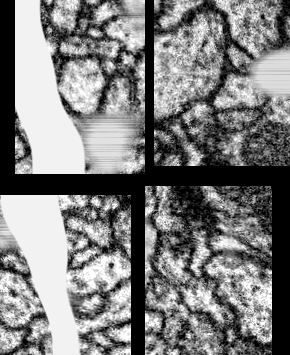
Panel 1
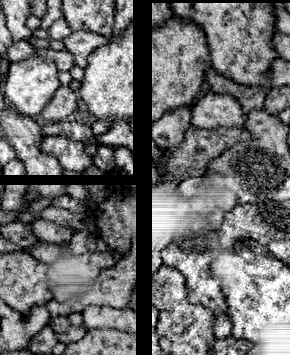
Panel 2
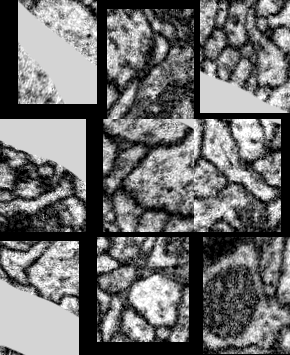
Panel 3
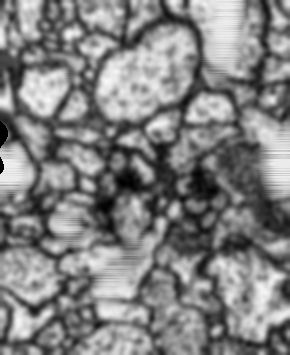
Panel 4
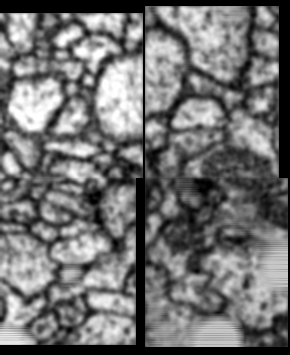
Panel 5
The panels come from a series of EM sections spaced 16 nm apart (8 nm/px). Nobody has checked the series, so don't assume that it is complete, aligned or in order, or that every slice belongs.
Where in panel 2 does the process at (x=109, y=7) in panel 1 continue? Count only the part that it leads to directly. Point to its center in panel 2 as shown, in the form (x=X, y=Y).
(x=59, y=30)

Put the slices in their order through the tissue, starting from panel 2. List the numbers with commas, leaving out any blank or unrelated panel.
2, 4, 5, 3, 1

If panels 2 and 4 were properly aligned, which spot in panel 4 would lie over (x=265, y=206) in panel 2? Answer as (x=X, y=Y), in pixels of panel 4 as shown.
(x=258, y=206)

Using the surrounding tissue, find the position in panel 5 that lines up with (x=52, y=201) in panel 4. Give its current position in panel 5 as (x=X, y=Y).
(x=41, y=190)

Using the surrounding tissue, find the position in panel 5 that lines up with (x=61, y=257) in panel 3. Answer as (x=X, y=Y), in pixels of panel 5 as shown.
(x=7, y=263)

